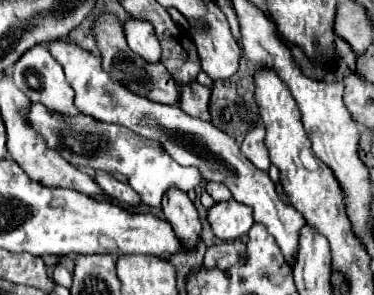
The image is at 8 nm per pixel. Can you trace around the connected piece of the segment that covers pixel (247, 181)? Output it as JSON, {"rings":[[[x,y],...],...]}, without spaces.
{"rings":[[[56,40],[48,46],[48,50],[52,52],[52,56],[56,60],[60,60],[60,64],[66,72],[66,78],[76,92],[74,106],[82,114],[88,114],[88,116],[102,120],[102,122],[126,126],[144,138],[158,140],[178,164],[196,166],[200,170],[200,174],[204,176],[204,180],[226,184],[228,190],[232,192],[234,200],[250,206],[254,210],[254,220],[268,228],[268,232],[278,242],[278,246],[284,254],[284,260],[290,266],[296,264],[296,252],[300,248],[300,242],[298,242],[300,240],[300,226],[304,226],[306,220],[300,216],[298,210],[294,210],[290,204],[284,204],[280,200],[272,180],[268,178],[268,172],[258,170],[240,152],[240,146],[228,134],[220,132],[210,122],[202,122],[198,118],[188,116],[186,112],[182,112],[182,108],[178,108],[178,104],[164,106],[164,104],[156,104],[156,102],[150,102],[148,98],[132,94],[128,88],[124,88],[120,82],[112,80],[102,70],[98,56],[90,56],[86,50],[80,50],[74,44],[66,44],[64,40]]]}

